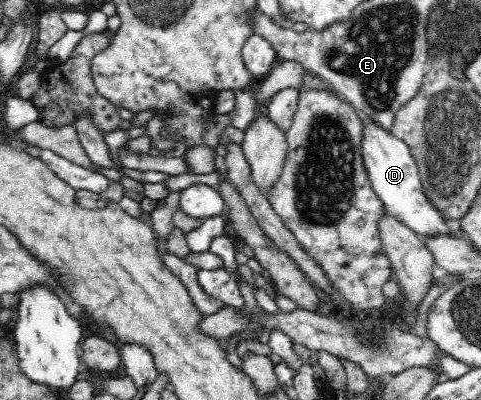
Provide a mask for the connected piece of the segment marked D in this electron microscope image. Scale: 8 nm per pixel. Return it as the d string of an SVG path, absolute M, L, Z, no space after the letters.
M364 114L357 115L362 118L362 124L365 126L361 140L364 167L367 169L367 176L375 194L383 201L386 212L410 228L418 237L439 236L439 234L447 236L460 234L459 238L464 236L463 229L453 231L447 226L445 215L425 195L421 175L408 144L392 132L369 121Z

